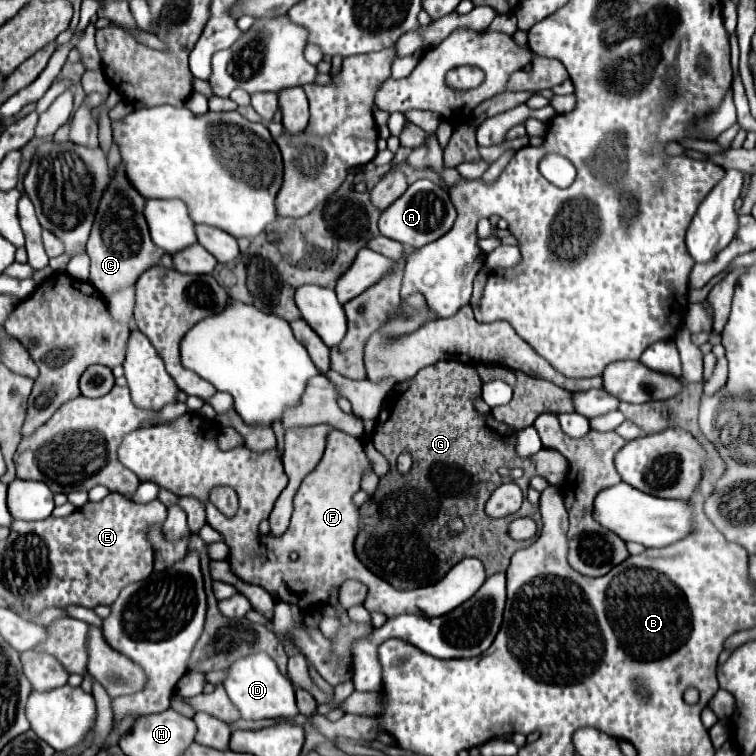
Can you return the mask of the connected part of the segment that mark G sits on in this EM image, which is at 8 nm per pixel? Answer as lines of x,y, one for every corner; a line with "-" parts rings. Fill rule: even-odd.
442,360
442,362
436,362
436,364
432,364
432,366
422,368
410,382
398,384
398,386
390,392
390,396
384,400
382,412
380,412
380,416
378,416
378,420
376,420
376,430
374,430
372,442
374,442
374,448
376,448
380,454
384,454
384,458
388,460
390,472
380,478
378,490
368,498
366,504
360,506
360,514
362,514
362,520
360,520
360,522
362,522
362,526
358,526
358,538
354,540
354,552
358,554
358,558
362,560
364,566
370,566
370,572
374,572
378,578
384,578
384,580
386,580
388,584
392,584
394,588
412,590
412,588
420,588
420,586
430,586
430,584
438,582
454,564
458,564
458,562
464,560
464,558
478,558
478,560
484,564
486,576
492,576
494,572
504,572
504,570
508,568
508,564
510,564
512,554
514,554
516,550
520,550
520,548
528,548
528,546
536,540
536,536
530,538
530,540
522,540
522,542
512,540
512,538
508,536
508,524
510,524
514,518
532,518
532,520
540,526
538,506
534,506
530,500
526,500
526,490
528,490
530,478
532,478
532,476
544,476
548,482
557,482
559,486
564,482
564,478
566,478
568,460
566,460
564,456
560,456
556,450
542,448
538,454
534,454
534,456
530,456
530,458
524,458
524,460
516,456
516,450
514,450
514,446
516,446
516,430
510,428
510,426
506,426
506,424
502,424
502,422
496,422
496,420
492,418
492,414
484,414
484,416
482,416
482,414
476,412
474,400
480,396
480,388
482,388
482,382
480,382
480,376
478,376
478,372
476,372
474,366
462,364
462,362
454,362
454,360
-
404,450
410,452
410,456
412,456
412,468
410,468
408,474
400,474
400,472
396,470
396,458
398,458
400,452
404,452
-
502,466
506,466
506,468
516,468
516,466
520,466
520,468
524,470
524,476
518,478
518,480
514,480
514,478
510,478
510,476
500,476
500,474
498,474
498,468
502,468
-
506,482
516,482
516,484
522,488
522,492
524,492
522,508
520,508
518,512
506,516
506,518
490,518
490,516
486,516
486,514
484,514
484,504
486,504
486,500
490,498
490,494
492,494
498,486
502,486
502,484
506,484
-
450,518
462,518
462,520
466,522
466,530
462,530
462,534
450,534
450,528
448,528

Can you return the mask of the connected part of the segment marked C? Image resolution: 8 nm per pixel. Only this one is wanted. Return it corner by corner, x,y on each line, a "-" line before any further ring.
120,166
100,200
98,214
96,214
88,244
86,244
86,254
90,256
90,280
88,282
102,294
114,294
122,288
136,284
140,274
156,266
164,254
150,240
148,226
142,214
144,202
146,200
128,182
124,174
124,166

